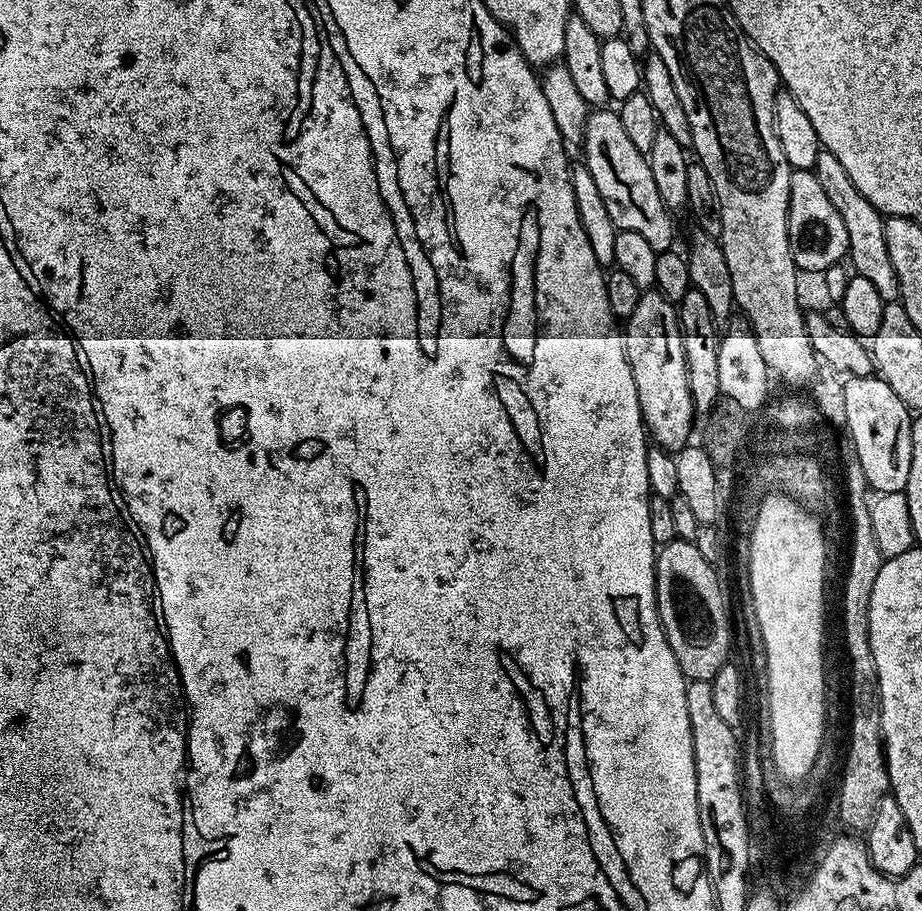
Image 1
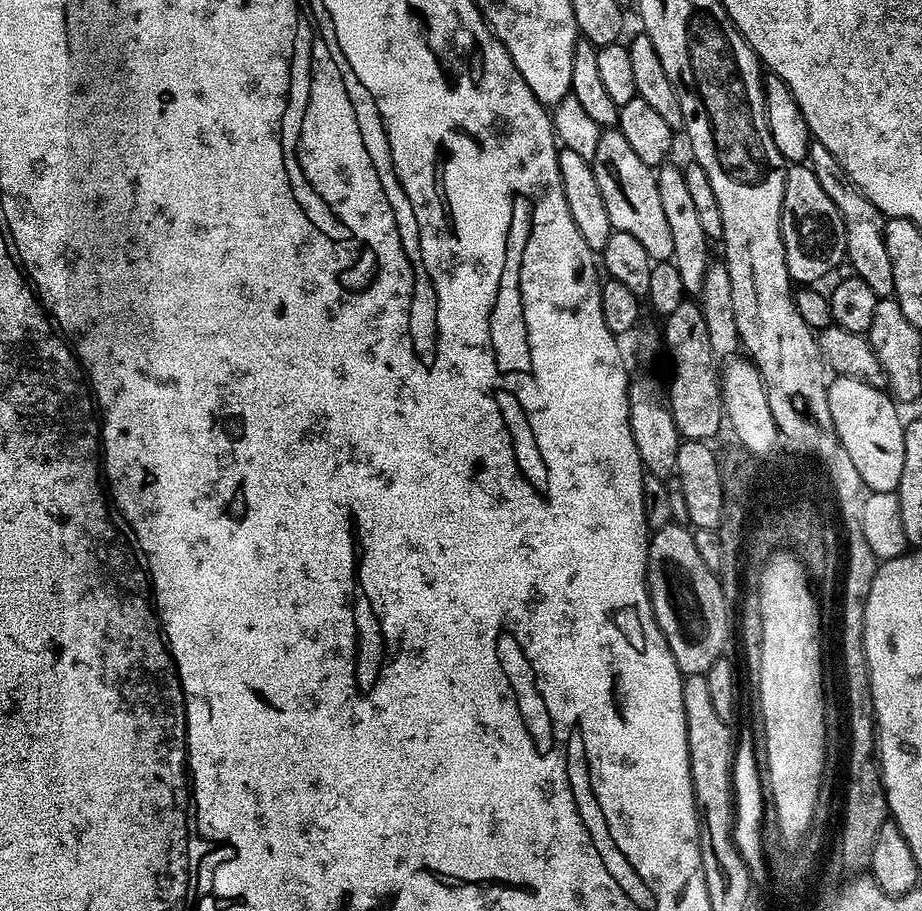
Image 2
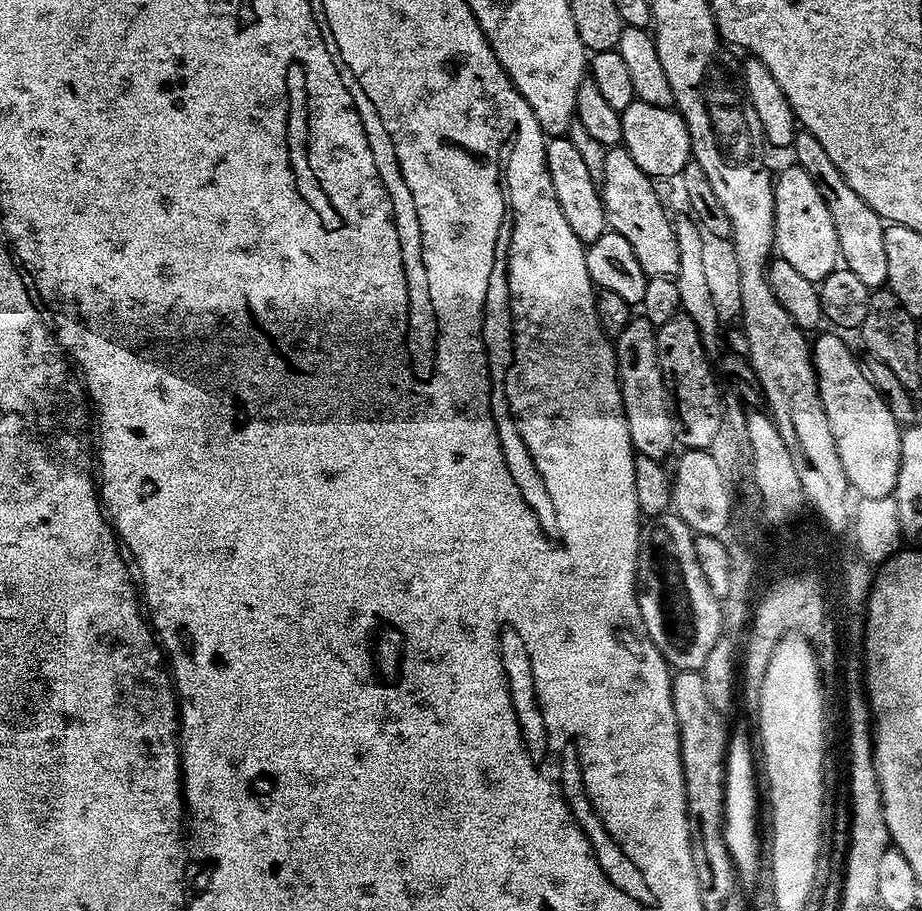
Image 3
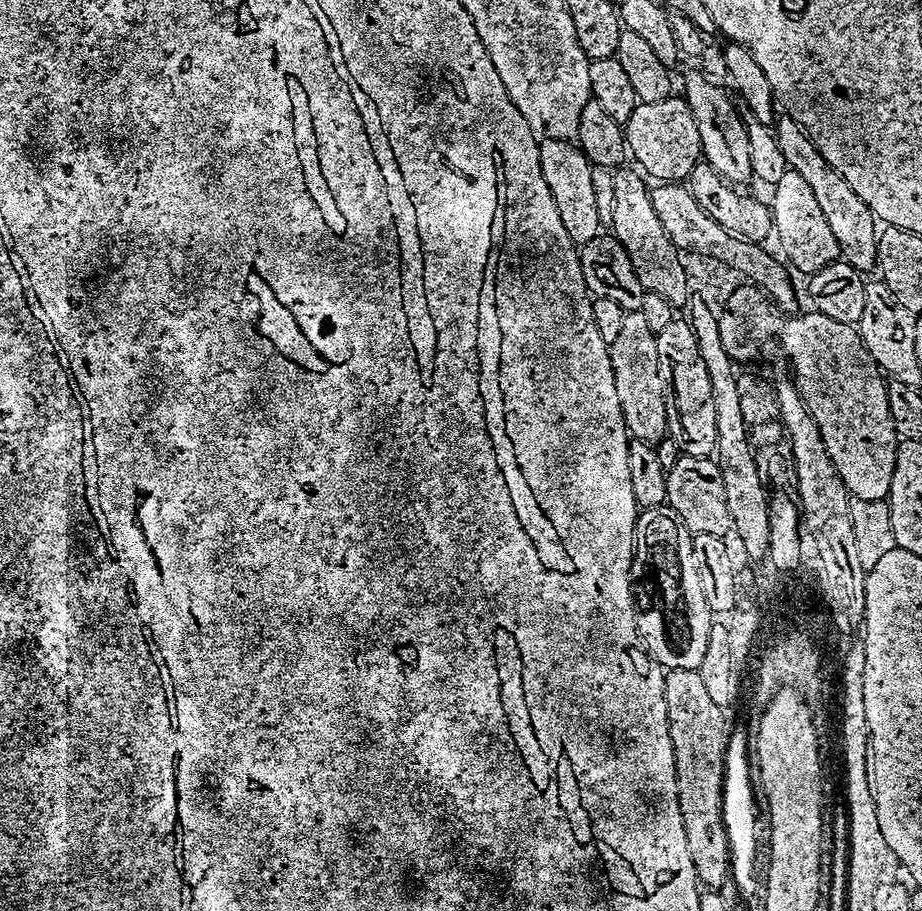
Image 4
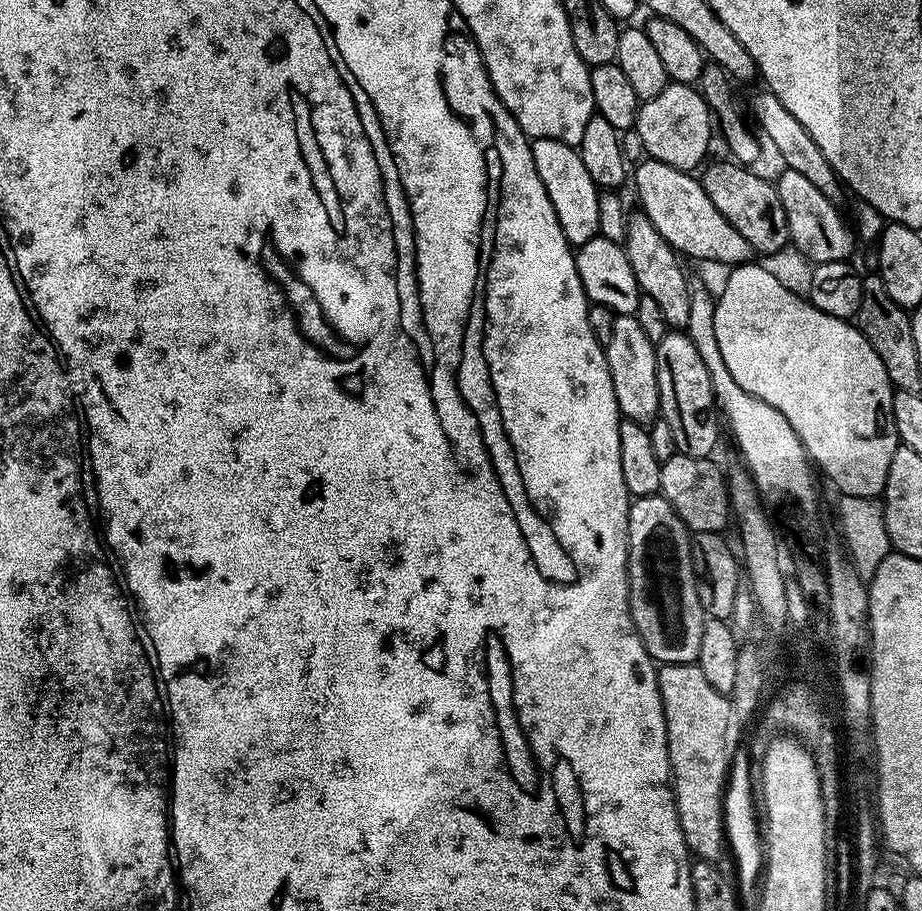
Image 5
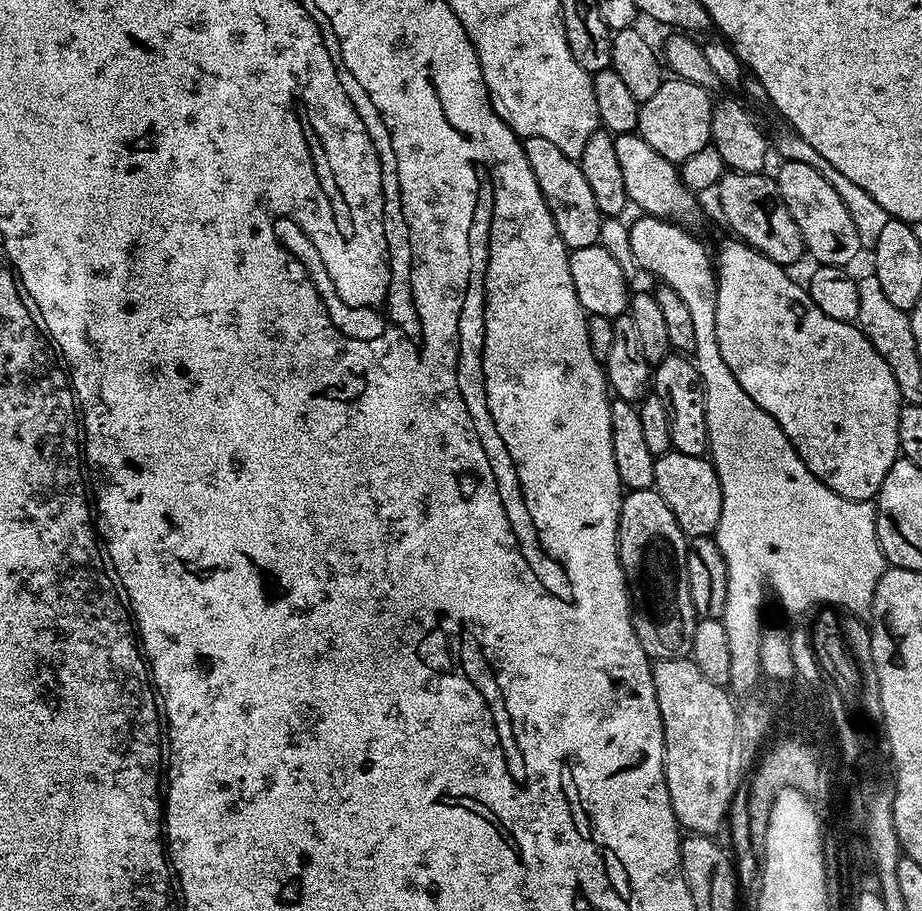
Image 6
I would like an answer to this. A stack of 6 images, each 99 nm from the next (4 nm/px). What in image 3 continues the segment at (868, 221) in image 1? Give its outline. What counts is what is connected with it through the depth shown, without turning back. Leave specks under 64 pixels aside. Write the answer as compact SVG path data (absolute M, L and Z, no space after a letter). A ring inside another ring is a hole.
M807 130L797 131L794 153L795 163L818 186L830 214L834 218L834 230L838 230L838 246L840 247L840 260L843 267L858 274L861 282L866 282L870 290L885 287L888 283L888 271L886 270L886 242L884 241L885 221L875 212L865 200L852 189L850 182L844 180L844 175L834 166L830 154L822 147L822 142L813 132Z

